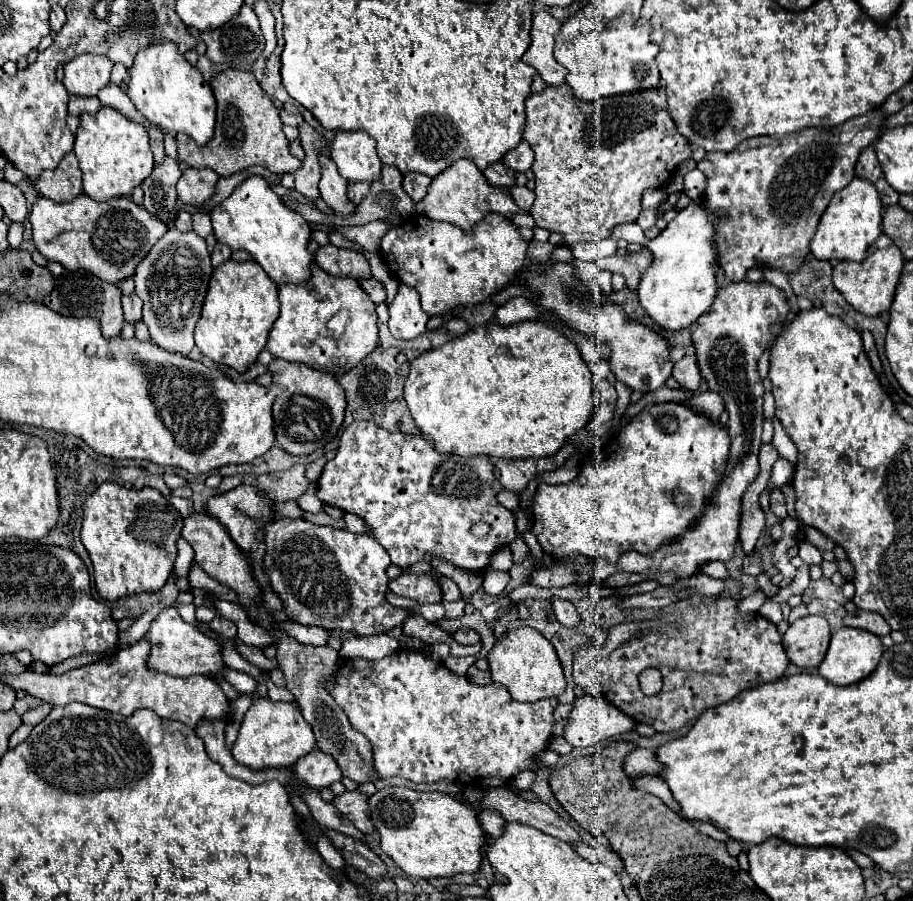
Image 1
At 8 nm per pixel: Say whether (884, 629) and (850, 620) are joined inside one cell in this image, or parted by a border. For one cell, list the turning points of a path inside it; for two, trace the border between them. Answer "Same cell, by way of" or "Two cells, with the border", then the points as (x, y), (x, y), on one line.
Same cell, by way of (869, 618)

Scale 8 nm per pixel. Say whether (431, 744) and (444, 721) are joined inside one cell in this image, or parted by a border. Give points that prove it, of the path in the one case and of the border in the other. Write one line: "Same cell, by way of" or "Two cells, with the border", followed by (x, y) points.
Same cell, by way of (445, 735)

